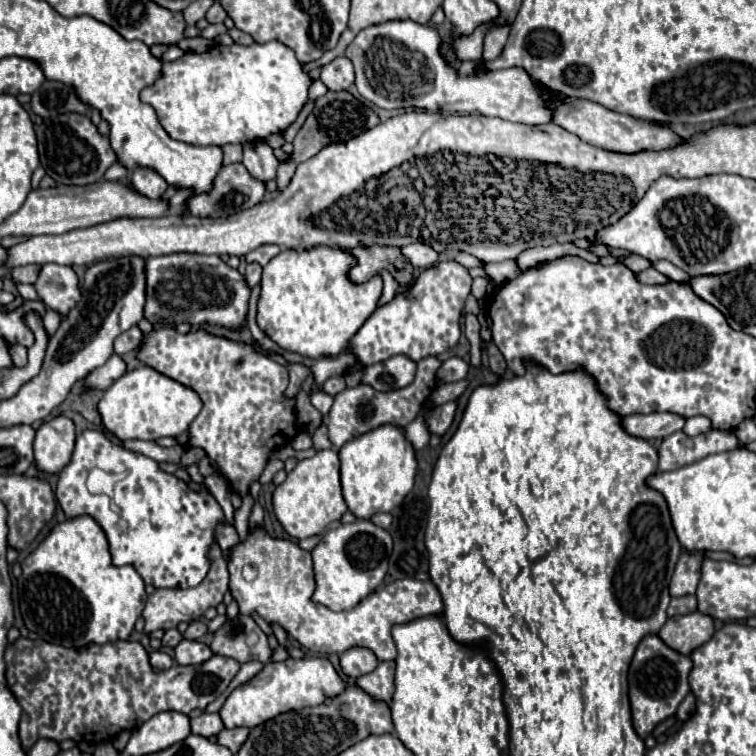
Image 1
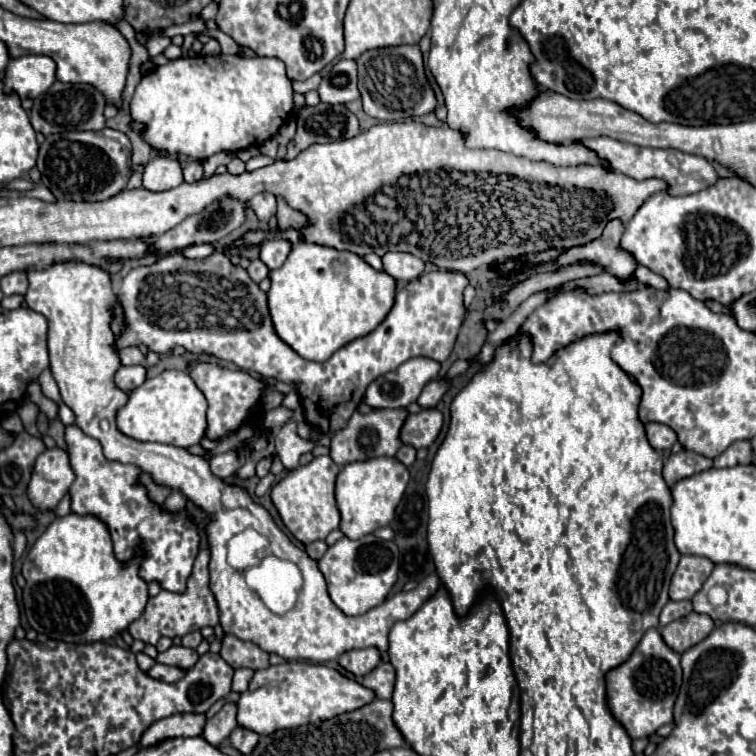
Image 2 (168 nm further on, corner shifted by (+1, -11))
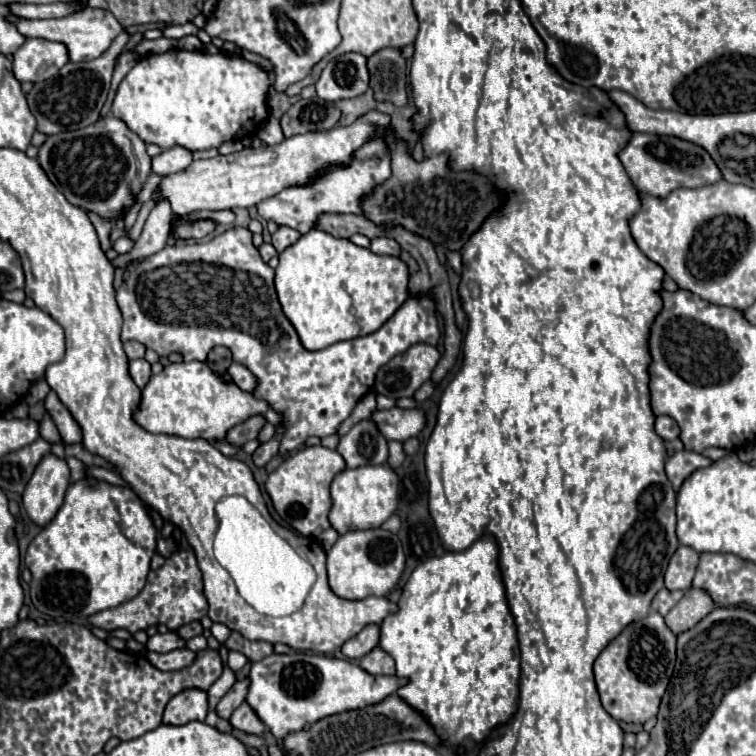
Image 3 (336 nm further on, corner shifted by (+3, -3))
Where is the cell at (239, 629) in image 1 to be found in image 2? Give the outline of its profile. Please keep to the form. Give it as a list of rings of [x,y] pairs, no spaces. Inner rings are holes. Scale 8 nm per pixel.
[[[224,635],[220,657],[232,669],[248,667],[248,669],[258,671],[258,669],[266,669],[268,667],[268,653],[264,649],[260,649],[252,641],[242,641],[242,639],[234,637],[234,635]]]

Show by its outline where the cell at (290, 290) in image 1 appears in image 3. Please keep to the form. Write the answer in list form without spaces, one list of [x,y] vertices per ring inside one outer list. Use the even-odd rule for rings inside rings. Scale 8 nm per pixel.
[[[310,229],[294,245],[284,249],[276,267],[276,291],[284,315],[296,327],[302,345],[310,351],[378,331],[408,299],[408,279],[408,265],[400,257],[376,255],[370,249],[354,245],[350,239],[336,239],[322,229]]]

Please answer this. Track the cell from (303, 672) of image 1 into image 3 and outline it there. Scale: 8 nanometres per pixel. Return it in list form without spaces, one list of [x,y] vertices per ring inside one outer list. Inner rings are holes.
[[[290,651],[286,655],[272,653],[266,659],[252,663],[250,691],[246,701],[250,703],[250,707],[254,707],[258,717],[272,731],[277,745],[283,749],[284,735],[300,731],[304,723],[316,723],[322,717],[376,705],[404,685],[408,685],[408,679],[396,675],[370,675],[352,661],[304,651]]]

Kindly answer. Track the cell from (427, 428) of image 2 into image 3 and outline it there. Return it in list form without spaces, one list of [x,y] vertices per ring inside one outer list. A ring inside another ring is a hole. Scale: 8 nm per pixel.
[[[388,409],[388,411],[374,411],[370,419],[376,423],[378,431],[386,439],[406,441],[416,437],[418,431],[424,427],[424,413],[420,409]]]

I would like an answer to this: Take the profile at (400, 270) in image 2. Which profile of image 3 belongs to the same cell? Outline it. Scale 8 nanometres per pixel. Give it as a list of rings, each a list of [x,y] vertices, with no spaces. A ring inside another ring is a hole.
[[[376,237],[370,241],[370,251],[374,251],[376,255],[400,255],[400,245],[394,239],[388,237]]]

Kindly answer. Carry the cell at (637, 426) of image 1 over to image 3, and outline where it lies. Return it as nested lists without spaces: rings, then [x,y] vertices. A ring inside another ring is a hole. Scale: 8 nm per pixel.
[[[662,415],[662,417],[656,419],[656,433],[658,433],[664,441],[672,441],[672,439],[676,439],[676,437],[680,435],[680,427],[678,427],[678,423],[676,423],[672,417]]]

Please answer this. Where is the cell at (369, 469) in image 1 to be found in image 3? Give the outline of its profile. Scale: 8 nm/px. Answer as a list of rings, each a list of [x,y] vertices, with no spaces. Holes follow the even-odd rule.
[[[370,465],[358,469],[344,469],[330,485],[332,507],[328,513],[330,525],[340,533],[354,529],[380,527],[398,507],[398,477],[388,465]]]

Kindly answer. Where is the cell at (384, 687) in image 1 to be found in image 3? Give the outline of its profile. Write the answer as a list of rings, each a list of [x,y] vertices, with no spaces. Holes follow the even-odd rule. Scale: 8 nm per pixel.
[[[374,647],[360,659],[360,667],[372,675],[394,675],[394,659],[380,647]]]

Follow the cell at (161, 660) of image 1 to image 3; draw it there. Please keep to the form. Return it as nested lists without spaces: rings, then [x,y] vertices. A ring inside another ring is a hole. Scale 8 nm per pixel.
[[[188,647],[184,649],[174,649],[168,653],[148,653],[148,661],[158,667],[160,671],[176,671],[192,665],[196,659],[196,653],[190,651]]]

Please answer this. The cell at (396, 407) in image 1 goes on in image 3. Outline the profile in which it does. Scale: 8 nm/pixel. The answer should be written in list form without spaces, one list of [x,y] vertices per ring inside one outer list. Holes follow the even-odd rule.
[[[370,419],[356,423],[344,437],[340,437],[336,451],[344,457],[346,467],[350,469],[362,465],[384,465],[388,459],[388,443]]]

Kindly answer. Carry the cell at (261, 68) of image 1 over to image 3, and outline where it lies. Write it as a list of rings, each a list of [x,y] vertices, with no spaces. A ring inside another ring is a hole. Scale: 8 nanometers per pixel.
[[[170,49],[142,57],[128,71],[128,75],[120,81],[116,97],[112,101],[112,115],[122,119],[128,129],[134,131],[144,143],[156,143],[162,149],[180,145],[190,151],[202,151],[220,147],[226,141],[256,135],[256,129],[260,129],[268,117],[266,95],[272,83],[274,73],[266,73],[258,65],[238,55],[210,55],[204,51]]]

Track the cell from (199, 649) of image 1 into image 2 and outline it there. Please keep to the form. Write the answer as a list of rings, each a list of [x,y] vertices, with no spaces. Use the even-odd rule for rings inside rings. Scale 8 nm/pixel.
[[[172,645],[168,651],[158,653],[156,661],[158,661],[158,663],[164,663],[164,665],[180,667],[182,671],[188,671],[188,669],[192,669],[192,667],[196,665],[198,657],[200,657],[200,655],[198,655],[194,649],[188,649],[188,647],[182,647],[182,645],[180,645],[180,647]]]

